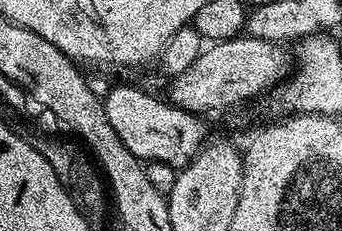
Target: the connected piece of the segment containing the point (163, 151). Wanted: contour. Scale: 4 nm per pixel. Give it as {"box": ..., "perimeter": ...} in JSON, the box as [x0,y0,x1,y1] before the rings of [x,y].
{"box":[105,84,207,166],"perimeter":[[[122,84],[110,93],[105,93],[108,122],[112,122],[112,130],[120,134],[120,142],[124,142],[124,146],[132,150],[136,159],[185,166],[207,139],[206,124],[202,121],[205,119],[201,115],[186,112],[183,108],[174,107],[165,99],[162,100],[149,96],[142,88]]]}

